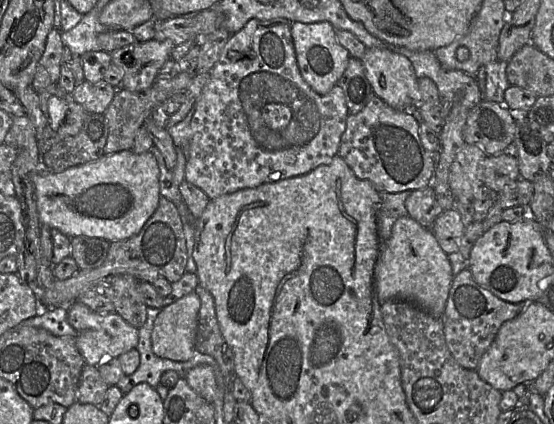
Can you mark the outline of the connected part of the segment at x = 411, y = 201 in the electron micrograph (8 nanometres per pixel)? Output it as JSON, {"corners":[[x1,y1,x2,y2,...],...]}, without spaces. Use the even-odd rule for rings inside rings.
{"corners":[[432,186,413,190,405,200,408,215,425,228,432,229,435,219,443,212]]}

